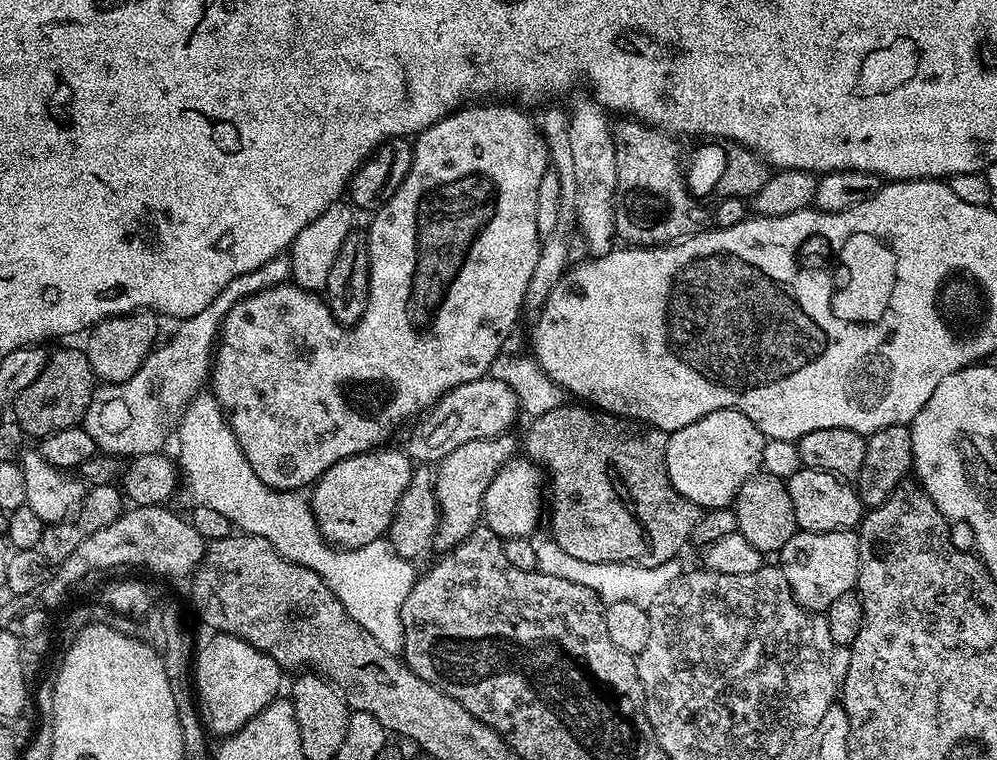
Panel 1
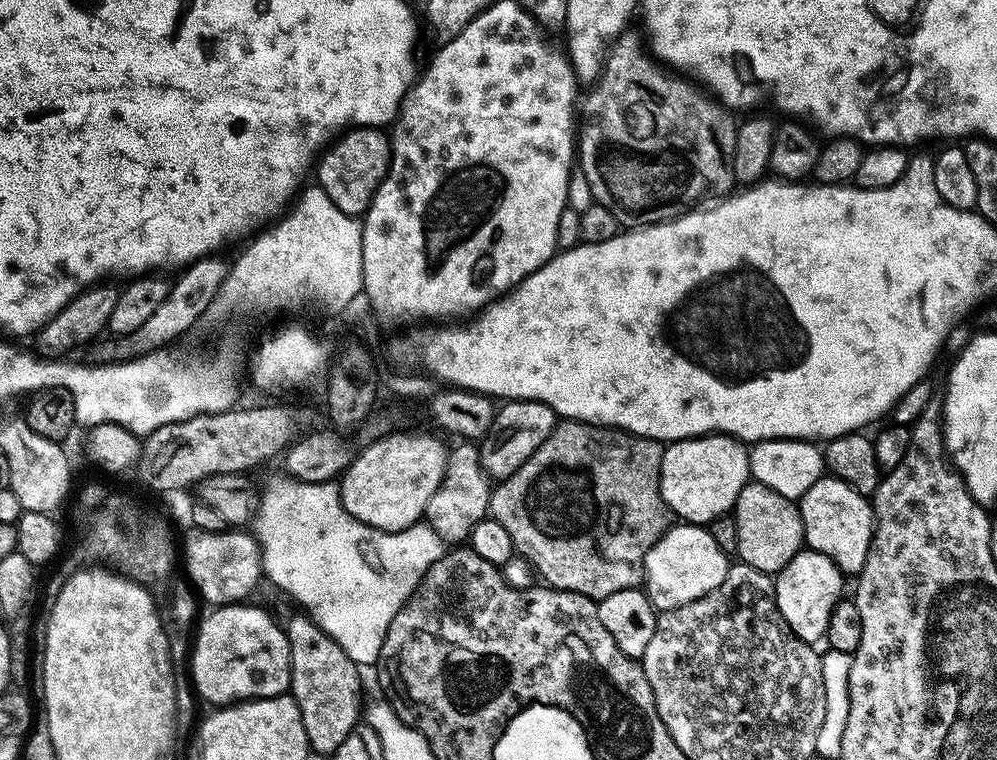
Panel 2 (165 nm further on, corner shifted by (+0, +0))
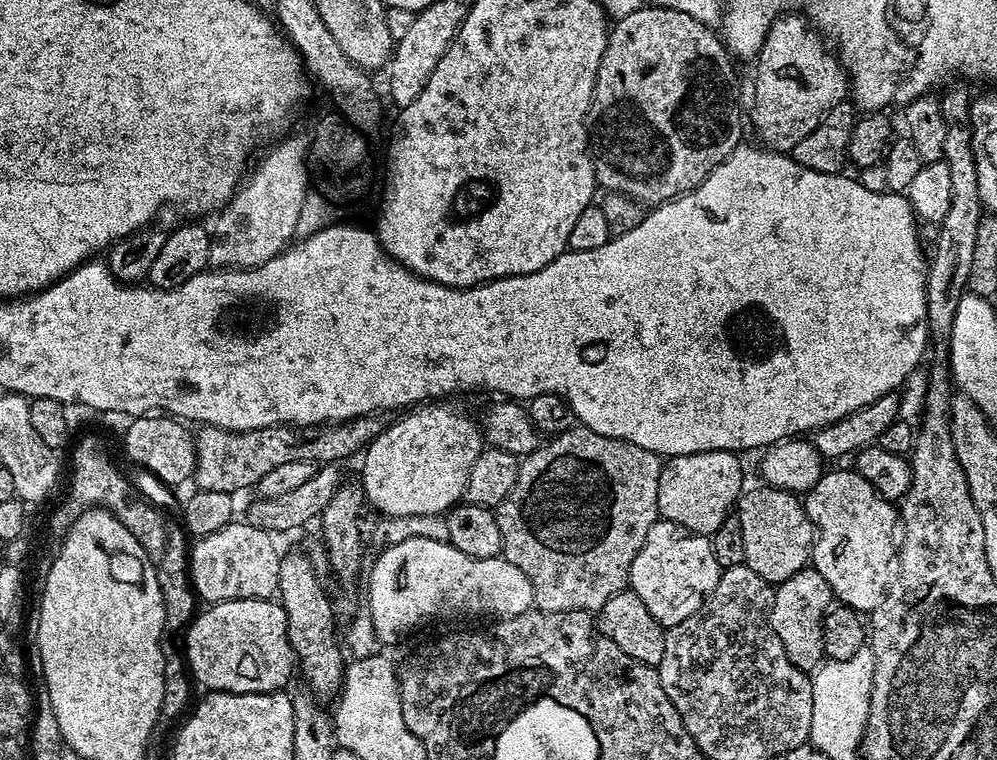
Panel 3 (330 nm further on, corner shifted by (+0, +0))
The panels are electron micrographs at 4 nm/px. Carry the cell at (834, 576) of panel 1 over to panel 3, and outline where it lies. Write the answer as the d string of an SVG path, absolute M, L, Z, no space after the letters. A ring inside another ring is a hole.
M811 566L798 570L798 574L786 578L775 589L770 609L772 629L778 634L790 662L794 662L796 668L801 668L806 673L818 669L825 659L822 618L833 600L826 578L822 578L822 574L818 574Z

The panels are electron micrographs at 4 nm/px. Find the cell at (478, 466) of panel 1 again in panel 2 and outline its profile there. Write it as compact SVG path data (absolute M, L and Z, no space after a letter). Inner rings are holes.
M509 400L497 411L488 435L479 441L480 467L485 476L499 482L514 474L556 428L558 417L554 409L533 400Z

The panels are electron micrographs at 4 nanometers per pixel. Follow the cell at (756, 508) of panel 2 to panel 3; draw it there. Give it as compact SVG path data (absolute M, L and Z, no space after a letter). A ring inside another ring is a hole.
M769 486L759 487L749 487L738 501L742 542L746 545L744 563L769 584L779 586L786 578L798 574L798 570L809 567L814 529L797 493Z

